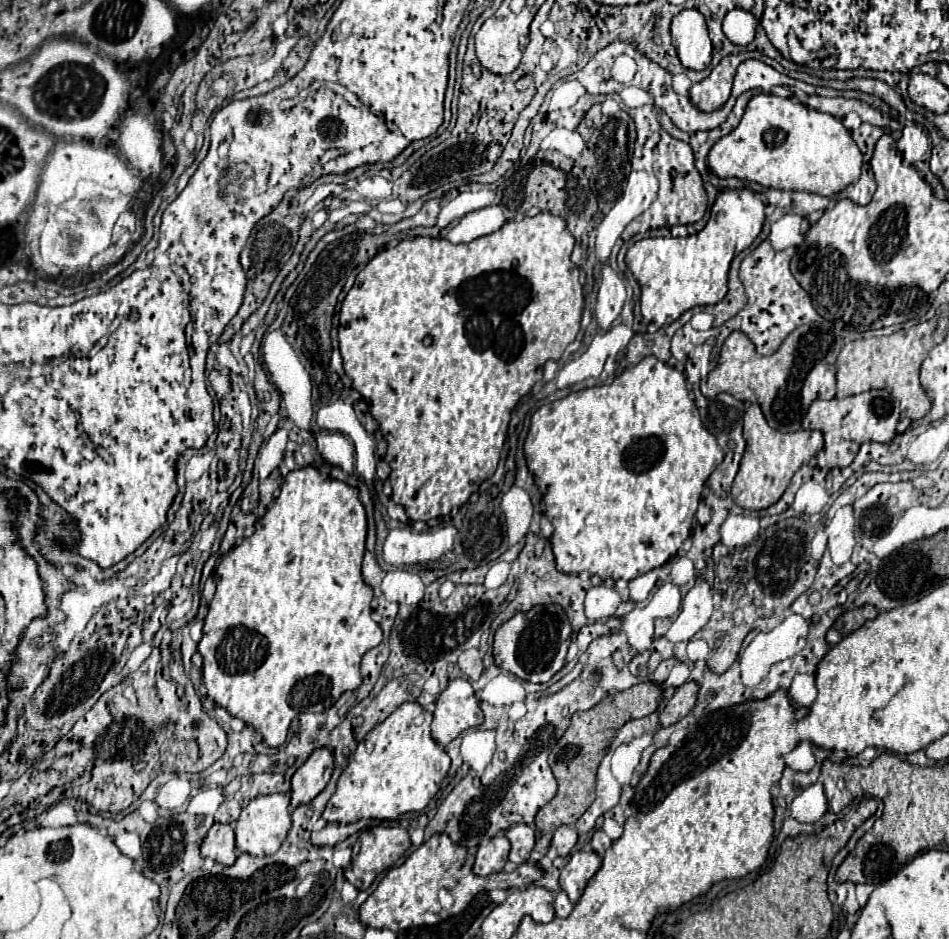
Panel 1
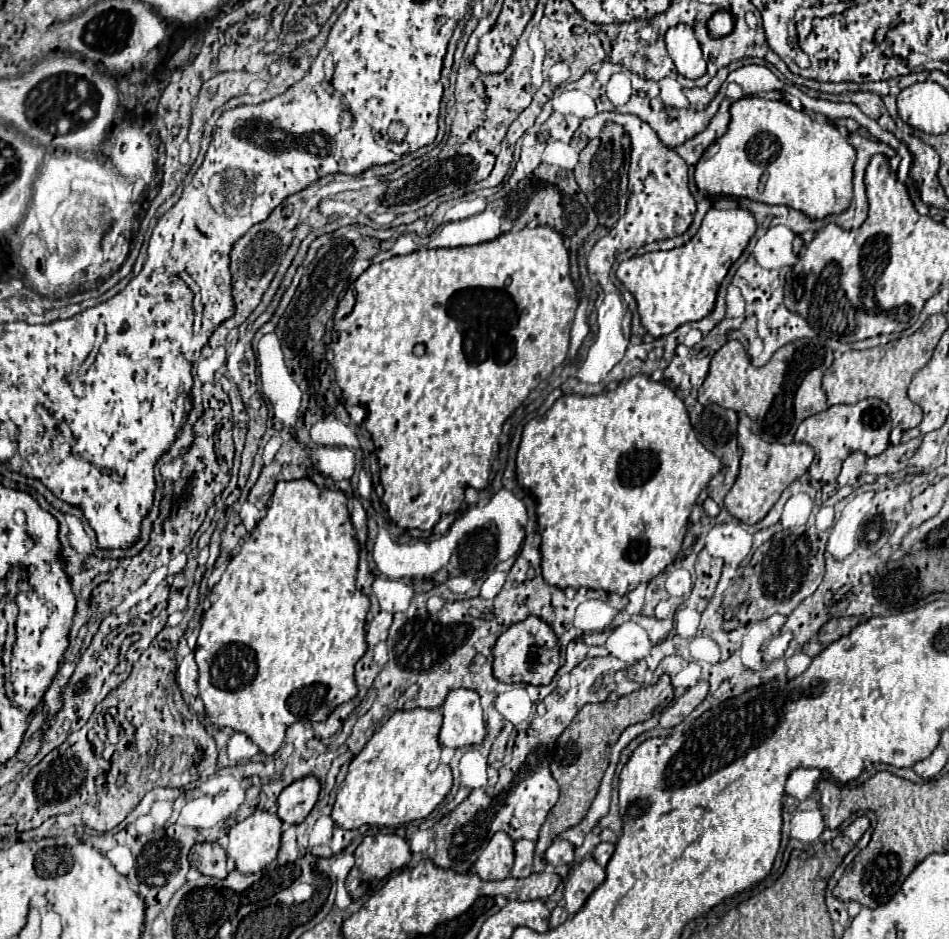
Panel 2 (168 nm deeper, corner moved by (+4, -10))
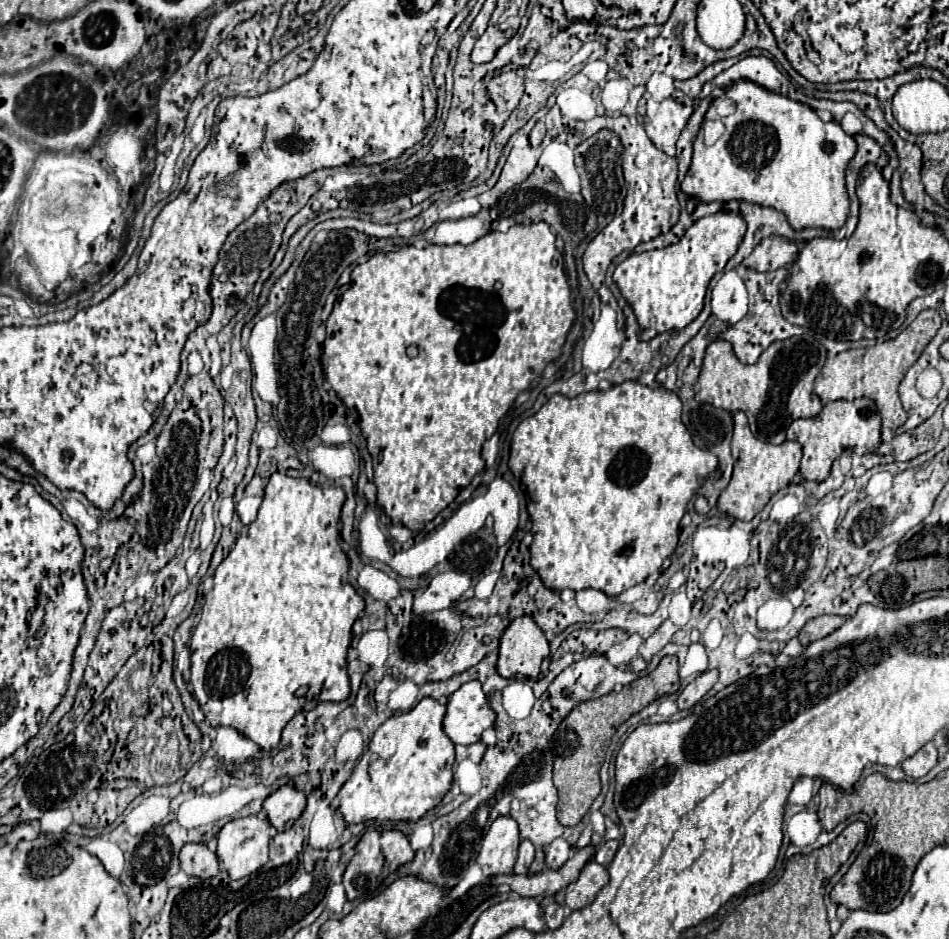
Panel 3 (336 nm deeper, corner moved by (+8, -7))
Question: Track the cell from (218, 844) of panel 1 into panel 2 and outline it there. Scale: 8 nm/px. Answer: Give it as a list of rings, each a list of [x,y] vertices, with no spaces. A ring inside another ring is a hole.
[[[196,843],[190,849],[190,865],[194,865],[202,875],[224,879],[226,871],[226,851],[218,843]]]

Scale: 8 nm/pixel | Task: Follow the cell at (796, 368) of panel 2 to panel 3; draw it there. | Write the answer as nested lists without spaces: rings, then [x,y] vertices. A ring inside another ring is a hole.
[[[792,336],[780,342],[770,344],[758,358],[756,364],[742,364],[736,356],[732,346],[726,340],[714,340],[706,348],[702,372],[700,372],[697,383],[694,385],[695,399],[698,402],[712,404],[716,408],[738,412],[742,410],[748,416],[748,424],[752,434],[768,444],[782,444],[786,440],[786,428],[792,424],[792,420],[798,418],[814,418],[822,410],[820,398],[814,394],[814,378],[820,374],[826,360],[826,348],[814,340],[812,336]]]

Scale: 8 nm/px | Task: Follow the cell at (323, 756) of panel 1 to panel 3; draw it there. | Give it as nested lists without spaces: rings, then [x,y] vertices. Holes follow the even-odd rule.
[[[292,784],[280,786],[274,794],[264,800],[264,810],[268,814],[268,822],[278,830],[288,830],[302,814],[306,806],[306,796],[298,792]]]

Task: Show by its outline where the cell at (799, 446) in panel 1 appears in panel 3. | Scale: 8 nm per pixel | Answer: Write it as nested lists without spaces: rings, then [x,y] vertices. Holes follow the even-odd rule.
[[[736,412],[734,414],[732,454],[738,454],[736,462],[734,462],[734,474],[732,474],[730,484],[724,488],[724,492],[718,498],[718,510],[732,516],[732,518],[748,522],[766,506],[766,502],[772,498],[772,494],[776,494],[780,488],[786,488],[792,482],[792,478],[800,466],[802,446],[792,440],[786,440],[778,446],[760,442],[750,432],[748,422],[746,422],[746,414]]]

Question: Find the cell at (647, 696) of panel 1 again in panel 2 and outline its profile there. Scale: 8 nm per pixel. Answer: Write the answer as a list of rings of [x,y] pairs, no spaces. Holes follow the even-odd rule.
[[[662,675],[658,679],[656,685],[652,687],[644,687],[640,691],[634,691],[630,695],[618,697],[616,701],[606,700],[602,703],[594,703],[594,705],[584,705],[578,715],[574,717],[574,721],[566,727],[566,731],[558,737],[558,751],[550,763],[550,771],[552,777],[558,781],[560,785],[560,799],[558,803],[550,809],[538,841],[536,841],[536,855],[534,855],[534,871],[544,871],[546,861],[544,861],[544,851],[550,847],[550,843],[566,829],[578,825],[582,821],[582,817],[586,815],[586,811],[590,809],[592,799],[596,797],[598,785],[602,781],[602,775],[608,767],[608,751],[612,749],[616,737],[622,735],[622,731],[628,725],[634,723],[642,723],[646,719],[650,719],[654,713],[662,713],[664,707],[670,705],[674,697],[672,685],[670,685],[670,677]],[[588,749],[588,755],[584,757],[582,751]]]

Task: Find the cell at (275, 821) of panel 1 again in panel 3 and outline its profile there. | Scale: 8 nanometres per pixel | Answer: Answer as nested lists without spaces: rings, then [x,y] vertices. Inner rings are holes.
[[[246,816],[246,818],[236,818],[230,820],[220,832],[218,832],[218,848],[216,848],[216,856],[220,860],[220,864],[224,866],[224,870],[228,872],[228,876],[232,880],[244,878],[252,872],[256,872],[258,868],[262,868],[268,862],[268,842],[270,842],[270,822],[258,816]]]

